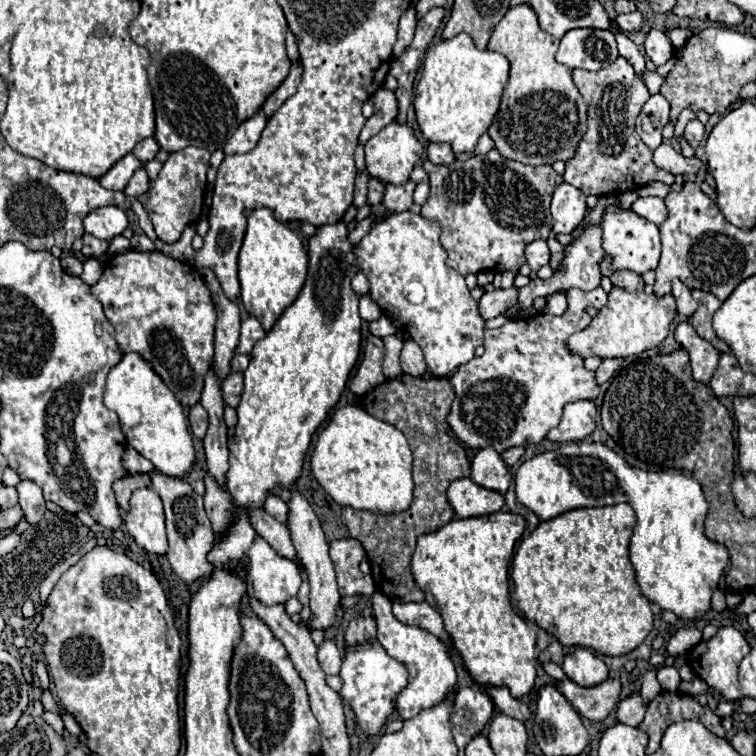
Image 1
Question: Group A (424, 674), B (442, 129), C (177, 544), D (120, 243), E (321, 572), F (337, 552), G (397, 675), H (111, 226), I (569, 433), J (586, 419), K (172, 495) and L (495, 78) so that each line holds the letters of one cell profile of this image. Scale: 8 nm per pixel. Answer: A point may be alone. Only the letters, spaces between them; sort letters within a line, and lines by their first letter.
A
B L
C K
D
E
F
G
H
I J

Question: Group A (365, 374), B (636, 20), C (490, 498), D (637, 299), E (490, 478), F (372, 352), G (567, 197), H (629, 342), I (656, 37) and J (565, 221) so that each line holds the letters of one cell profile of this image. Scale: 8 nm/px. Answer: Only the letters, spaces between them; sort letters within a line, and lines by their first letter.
A F
B
C
D H
E
G J
I

